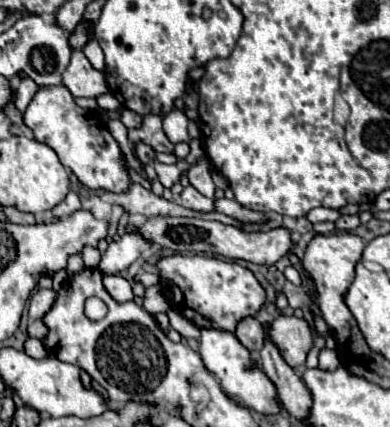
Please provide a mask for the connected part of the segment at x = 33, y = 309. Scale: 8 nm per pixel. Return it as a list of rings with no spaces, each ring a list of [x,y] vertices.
[[[38,288],[38,292],[30,298],[30,308],[28,308],[28,316],[30,320],[38,320],[46,314],[46,310],[50,310],[50,306],[54,304],[56,292],[50,288]]]

